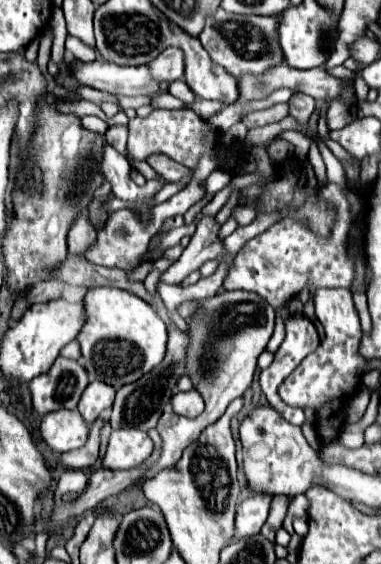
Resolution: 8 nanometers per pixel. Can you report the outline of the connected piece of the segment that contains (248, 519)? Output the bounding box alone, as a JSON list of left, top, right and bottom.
[228,495,270,543]

